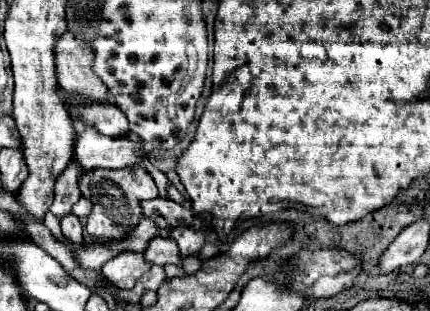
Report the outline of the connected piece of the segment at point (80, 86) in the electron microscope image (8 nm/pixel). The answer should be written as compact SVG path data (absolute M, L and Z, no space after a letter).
M69 30L55 46L55 76L65 94L79 94L87 98L105 100L107 86L91 70L93 50L85 42L77 42Z

